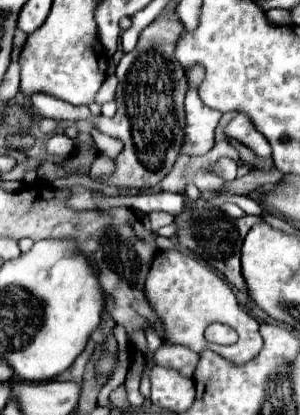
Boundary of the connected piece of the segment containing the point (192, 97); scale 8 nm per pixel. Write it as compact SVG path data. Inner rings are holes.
M195 64L187 70L189 78L189 92L185 98L185 114L187 114L187 126L185 126L185 144L181 148L183 154L207 154L215 144L215 128L221 120L221 112L207 108L197 88L205 78L205 68L201 64Z

